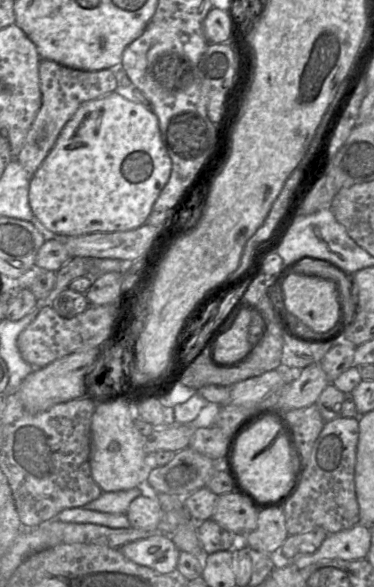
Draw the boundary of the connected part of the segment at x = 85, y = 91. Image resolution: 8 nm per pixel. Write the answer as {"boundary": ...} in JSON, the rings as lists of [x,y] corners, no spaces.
{"boundary":[[[41,59],[39,63],[39,84],[42,96],[41,107],[16,159],[30,174],[34,174],[40,167],[55,145],[63,127],[75,114],[79,106],[83,102],[114,92],[117,87],[117,80],[109,69],[99,71],[76,70],[51,60]]]}

